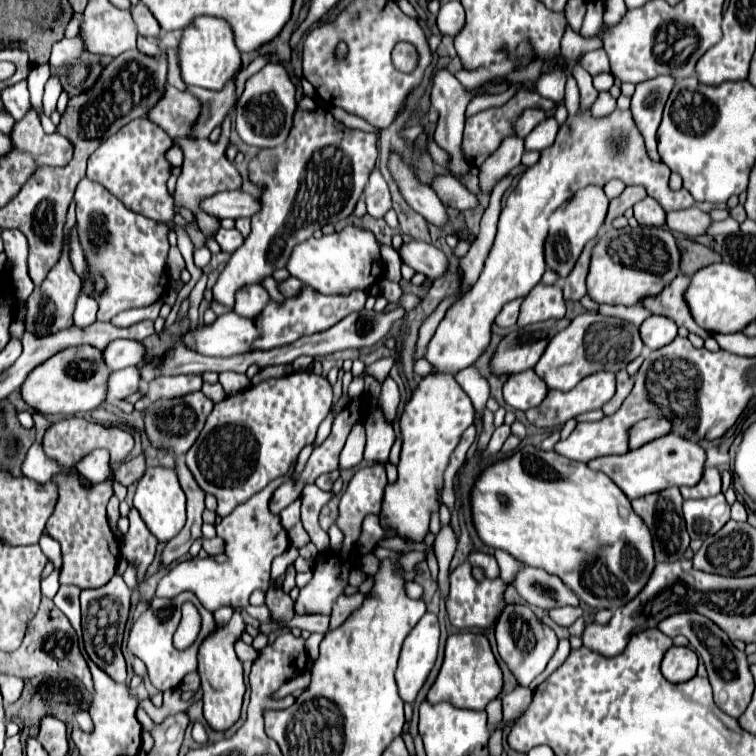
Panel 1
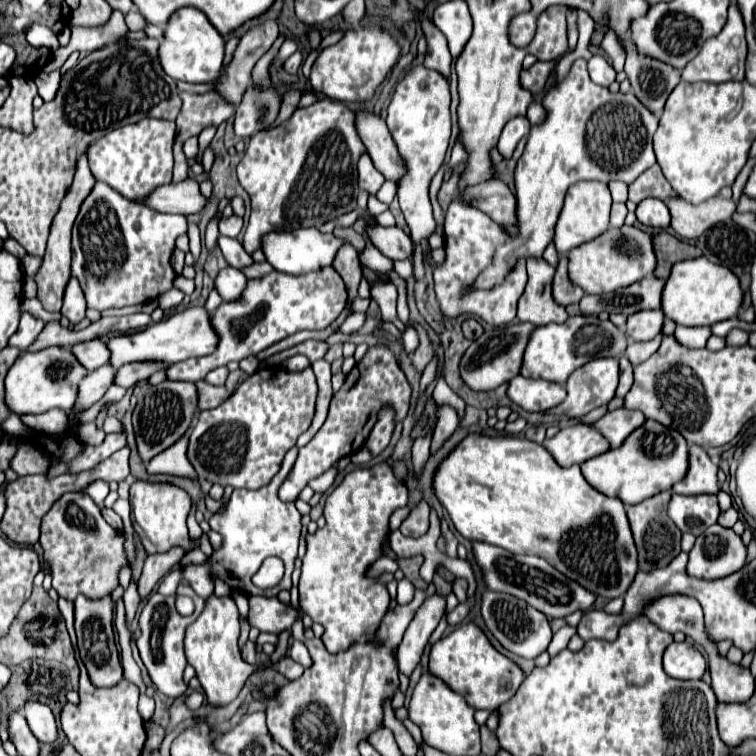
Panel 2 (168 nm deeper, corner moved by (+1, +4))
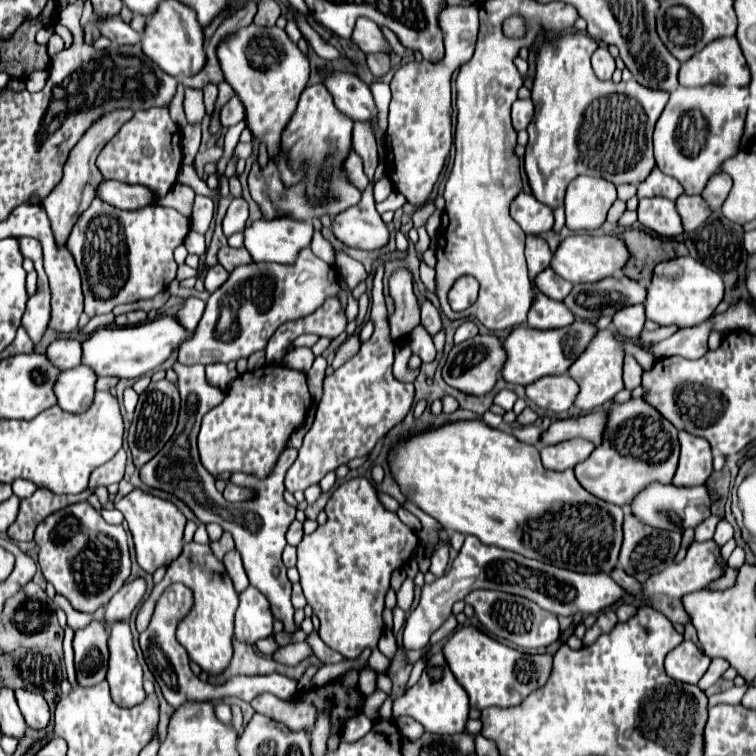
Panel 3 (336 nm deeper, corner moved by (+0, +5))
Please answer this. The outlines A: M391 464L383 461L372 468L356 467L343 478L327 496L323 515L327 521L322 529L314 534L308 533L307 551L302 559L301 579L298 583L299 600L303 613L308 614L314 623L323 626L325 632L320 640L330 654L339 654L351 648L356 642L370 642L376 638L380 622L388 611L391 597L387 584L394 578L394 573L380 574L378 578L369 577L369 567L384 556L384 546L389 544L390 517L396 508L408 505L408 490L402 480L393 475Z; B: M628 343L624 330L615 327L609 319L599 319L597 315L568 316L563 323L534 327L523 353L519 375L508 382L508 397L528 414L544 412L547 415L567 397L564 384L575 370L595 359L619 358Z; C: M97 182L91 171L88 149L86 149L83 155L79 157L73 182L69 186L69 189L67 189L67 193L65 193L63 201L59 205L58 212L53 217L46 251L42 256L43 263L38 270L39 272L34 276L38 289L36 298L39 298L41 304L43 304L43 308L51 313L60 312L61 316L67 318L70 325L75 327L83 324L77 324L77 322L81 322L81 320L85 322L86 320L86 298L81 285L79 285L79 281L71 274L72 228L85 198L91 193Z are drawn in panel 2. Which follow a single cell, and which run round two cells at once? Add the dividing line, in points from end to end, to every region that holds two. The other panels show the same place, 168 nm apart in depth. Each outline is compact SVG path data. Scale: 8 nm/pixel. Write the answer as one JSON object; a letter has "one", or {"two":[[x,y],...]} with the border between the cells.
{"A":"one","B":{"two":[[519,375],[555,381],[563,385]]},"C":{"two":[[71,276],[66,281],[63,290],[60,311]]}}

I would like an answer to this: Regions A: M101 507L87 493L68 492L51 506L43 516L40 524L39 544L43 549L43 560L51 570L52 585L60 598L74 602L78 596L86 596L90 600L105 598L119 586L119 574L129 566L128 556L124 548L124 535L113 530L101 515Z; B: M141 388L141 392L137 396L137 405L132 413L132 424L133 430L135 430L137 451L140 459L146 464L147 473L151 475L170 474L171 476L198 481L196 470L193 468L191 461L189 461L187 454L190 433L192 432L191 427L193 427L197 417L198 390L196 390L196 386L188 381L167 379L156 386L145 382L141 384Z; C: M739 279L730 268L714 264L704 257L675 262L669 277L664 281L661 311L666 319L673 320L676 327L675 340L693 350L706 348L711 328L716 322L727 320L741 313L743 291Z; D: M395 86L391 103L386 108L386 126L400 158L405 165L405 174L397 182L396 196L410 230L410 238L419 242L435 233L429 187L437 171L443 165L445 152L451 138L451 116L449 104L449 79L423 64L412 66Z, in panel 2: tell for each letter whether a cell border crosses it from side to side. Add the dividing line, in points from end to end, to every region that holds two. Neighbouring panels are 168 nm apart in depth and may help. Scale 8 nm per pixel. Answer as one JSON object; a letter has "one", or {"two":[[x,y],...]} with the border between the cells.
{"A":"one","B":{"two":[[190,429],[167,448],[157,453],[146,464]]},"C":{"two":[[676,325],[707,325],[709,327]]},"D":"one"}

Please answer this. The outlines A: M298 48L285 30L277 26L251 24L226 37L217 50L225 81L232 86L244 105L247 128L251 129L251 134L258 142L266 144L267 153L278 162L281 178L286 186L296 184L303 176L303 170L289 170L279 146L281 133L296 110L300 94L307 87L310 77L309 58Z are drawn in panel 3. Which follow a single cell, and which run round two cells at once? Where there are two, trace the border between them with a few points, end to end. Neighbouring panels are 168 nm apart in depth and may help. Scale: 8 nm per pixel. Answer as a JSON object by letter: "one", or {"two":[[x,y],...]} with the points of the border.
{"A":"one"}

